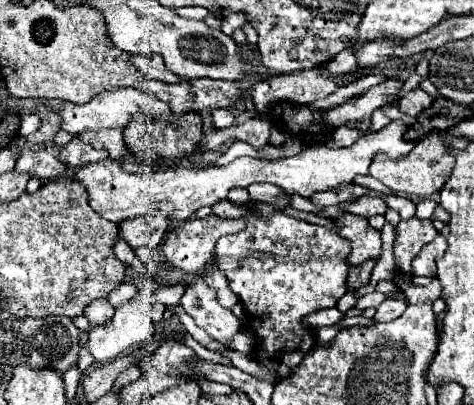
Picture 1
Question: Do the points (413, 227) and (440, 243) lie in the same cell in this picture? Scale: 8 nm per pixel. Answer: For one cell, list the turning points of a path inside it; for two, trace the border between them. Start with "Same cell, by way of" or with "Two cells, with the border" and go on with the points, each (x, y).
Two cells, with the border (415, 276), (412, 270), (414, 258), (416, 258), (426, 244), (433, 242), (439, 234)

